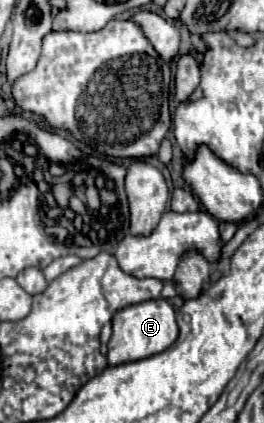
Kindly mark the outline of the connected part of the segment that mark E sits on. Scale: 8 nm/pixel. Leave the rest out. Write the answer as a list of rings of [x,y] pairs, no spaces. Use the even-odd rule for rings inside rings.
[[[146,300],[140,304],[132,304],[122,308],[118,314],[112,318],[112,338],[108,342],[108,364],[118,366],[134,360],[144,360],[156,352],[162,352],[170,348],[176,338],[178,338],[178,324],[176,324],[176,314],[174,308],[164,300]]]

